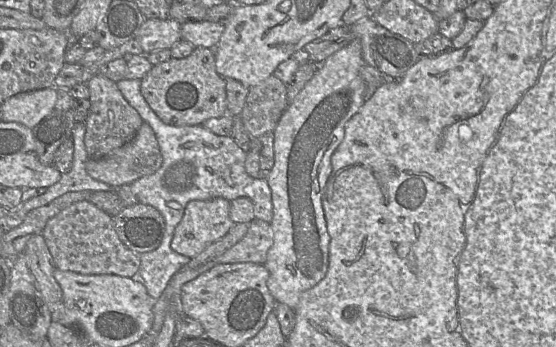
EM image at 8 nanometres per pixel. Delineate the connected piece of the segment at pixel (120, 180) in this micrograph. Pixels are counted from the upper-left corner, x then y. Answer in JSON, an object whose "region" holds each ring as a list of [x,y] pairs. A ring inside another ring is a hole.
{"region":[[[143,122],[130,142],[101,159],[88,159],[85,167],[92,178],[119,187],[155,173],[161,165],[162,156],[155,133],[148,123]],[[149,156],[155,157],[155,163],[146,167]]]}

